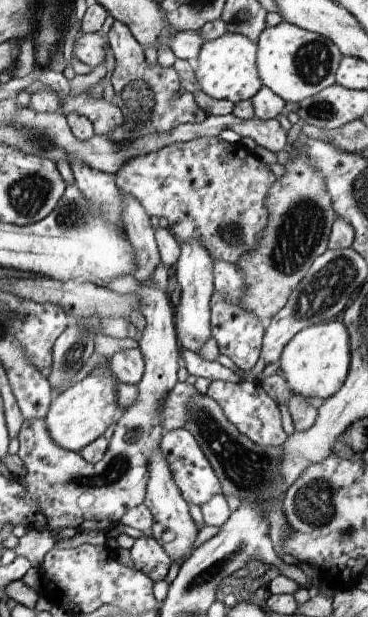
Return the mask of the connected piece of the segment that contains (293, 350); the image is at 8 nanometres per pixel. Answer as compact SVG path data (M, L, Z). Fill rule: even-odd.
M340 317L306 327L285 345L280 357L280 369L293 394L327 399L335 395L347 377L351 363L349 333Z

